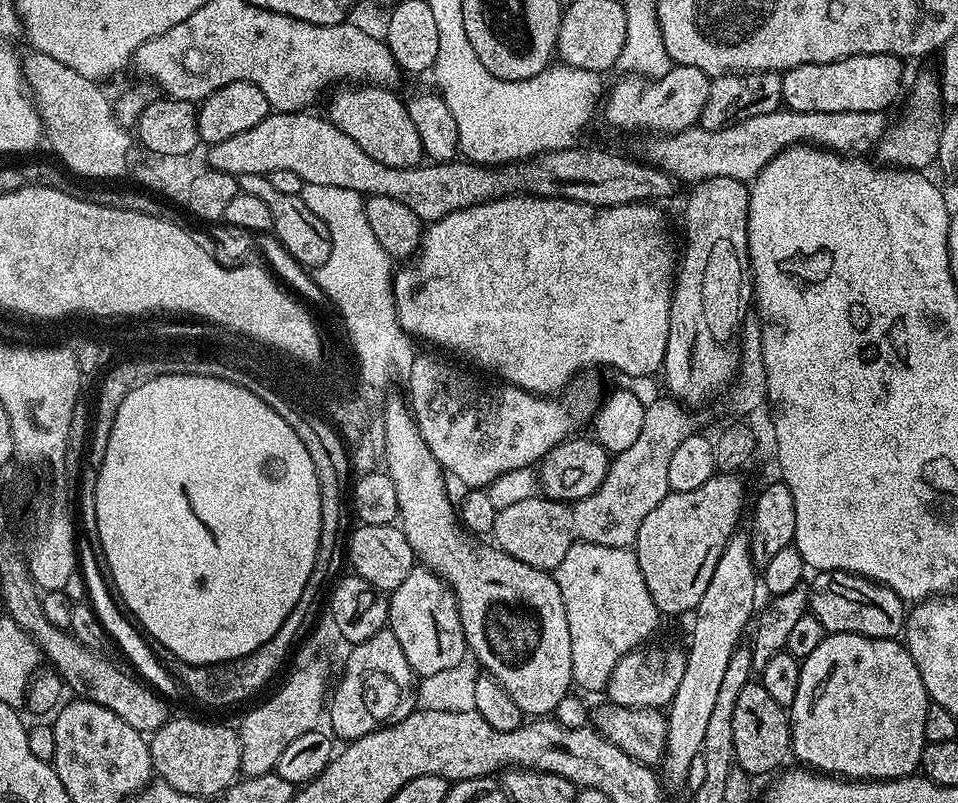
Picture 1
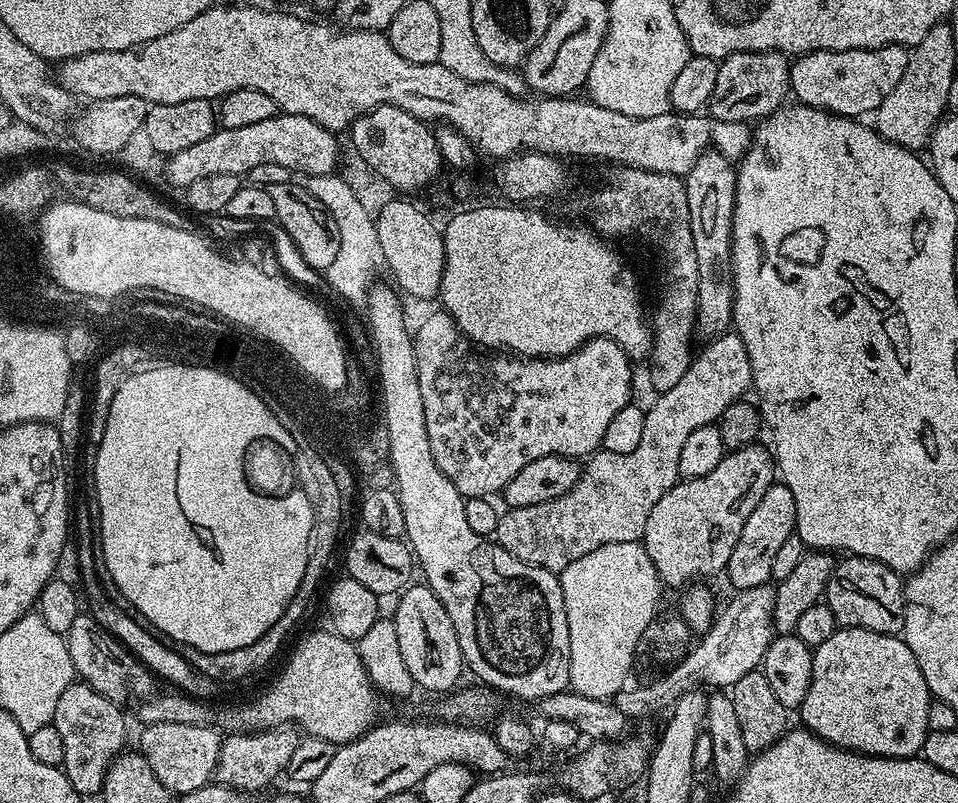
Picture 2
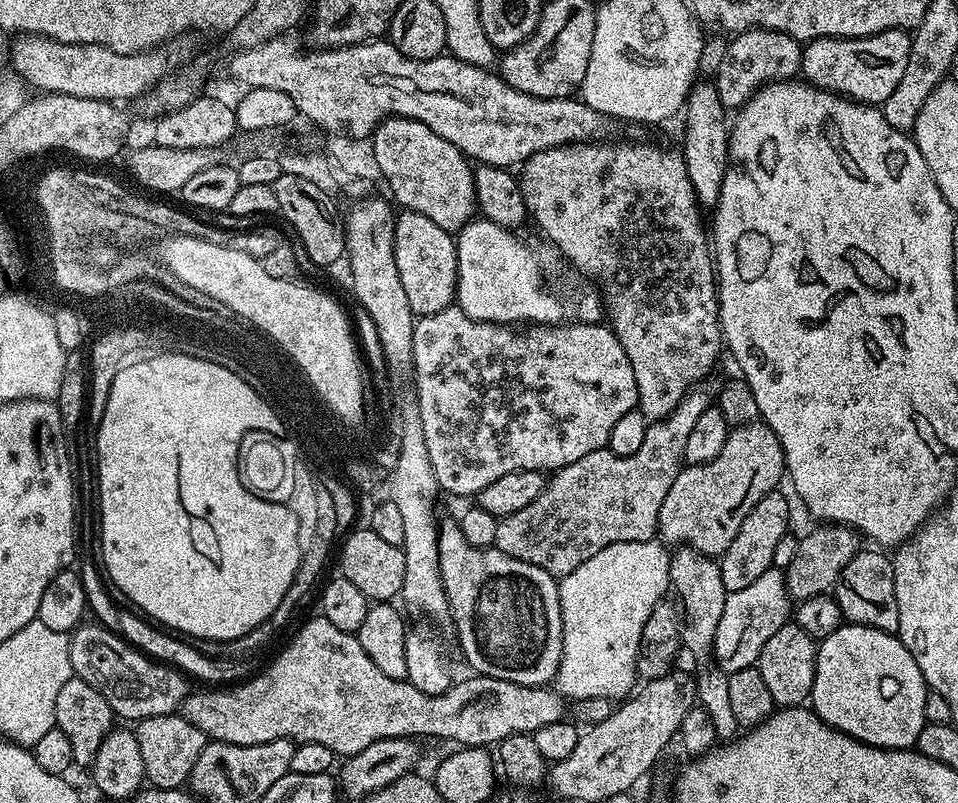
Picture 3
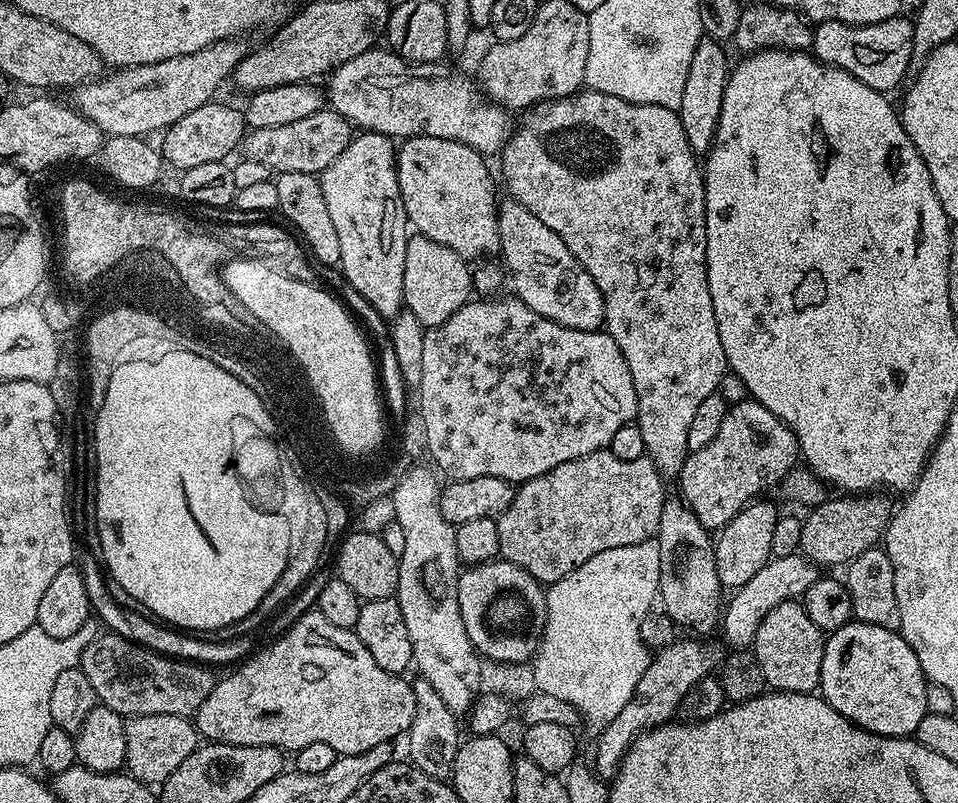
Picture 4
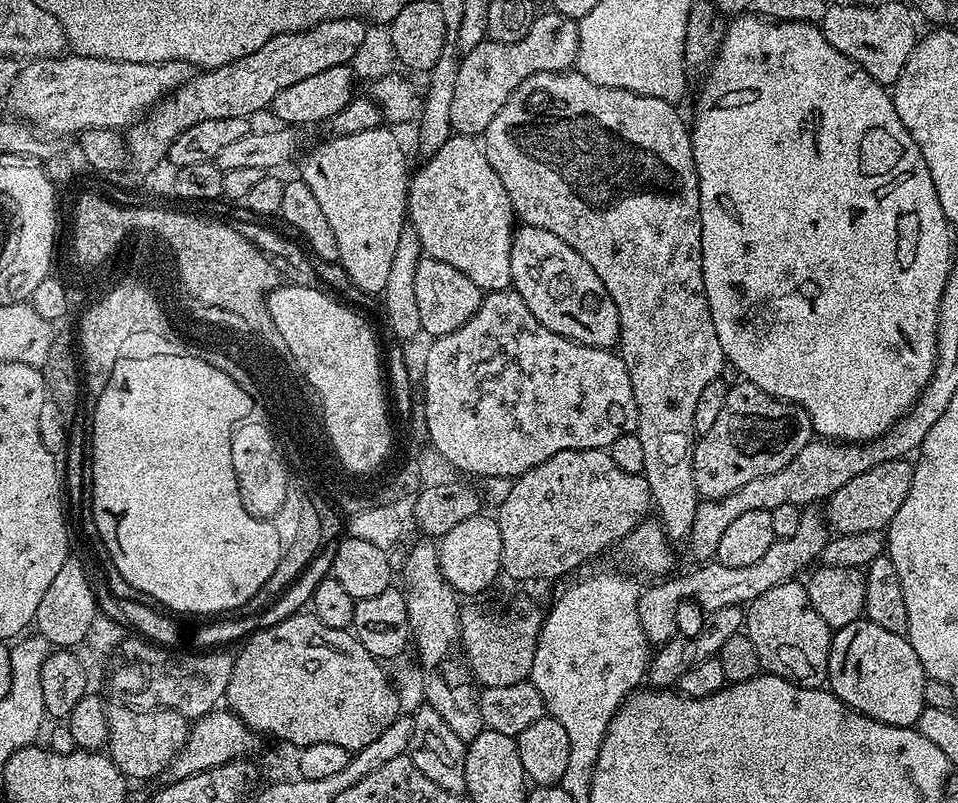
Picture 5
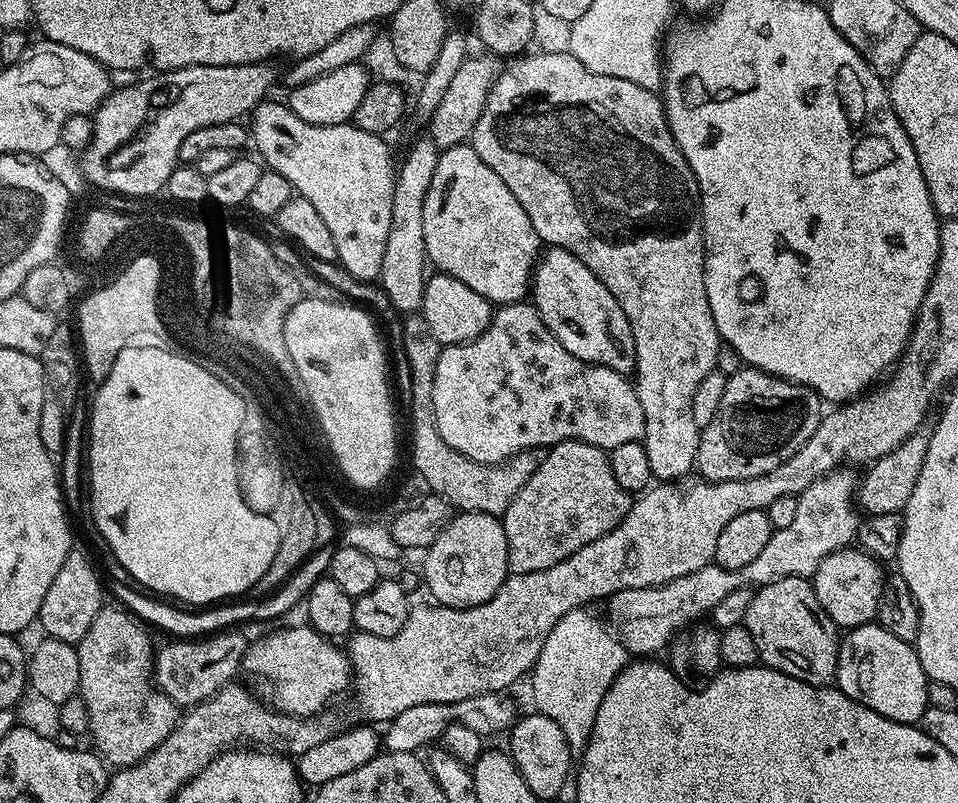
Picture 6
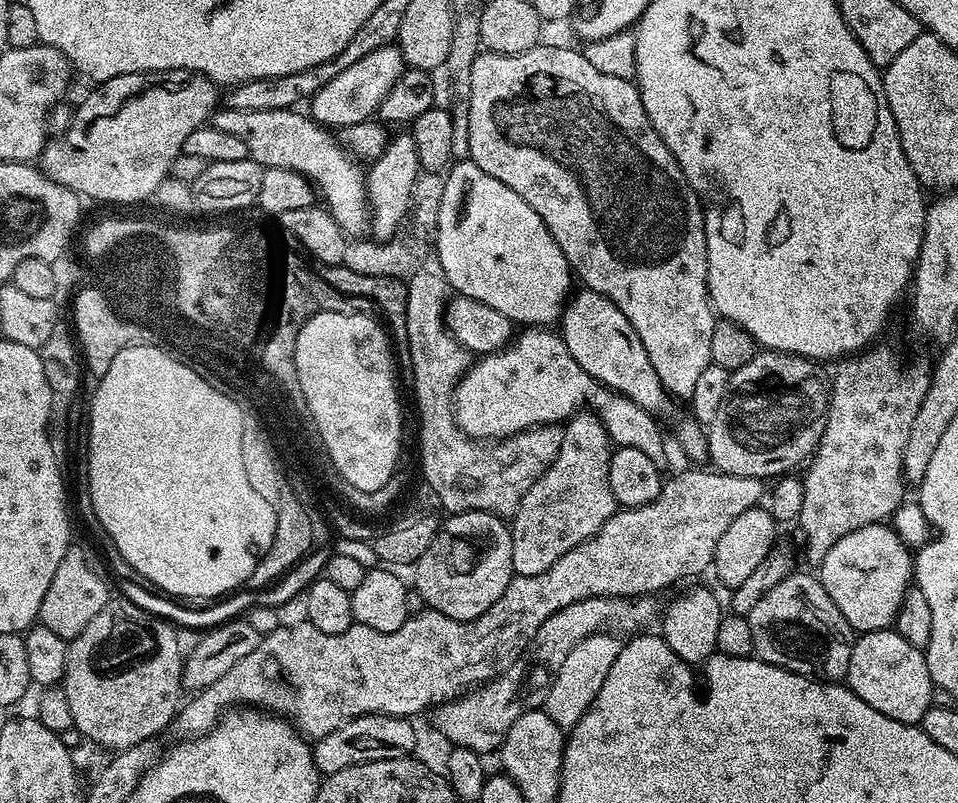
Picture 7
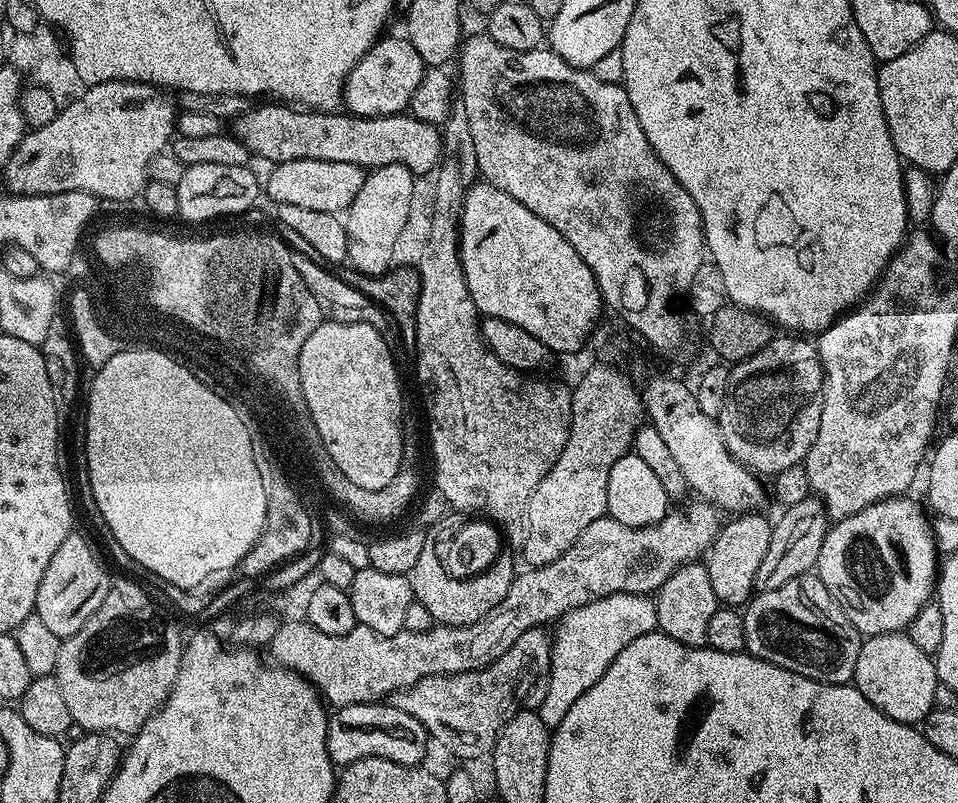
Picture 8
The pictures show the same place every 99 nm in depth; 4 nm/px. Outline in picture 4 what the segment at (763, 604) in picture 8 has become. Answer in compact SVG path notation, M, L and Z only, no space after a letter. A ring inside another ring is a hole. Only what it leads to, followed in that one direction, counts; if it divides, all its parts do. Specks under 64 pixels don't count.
M792 599L774 606L761 620L754 641L754 655L762 666L765 685L778 692L815 693L820 687L826 636L806 614L803 603Z

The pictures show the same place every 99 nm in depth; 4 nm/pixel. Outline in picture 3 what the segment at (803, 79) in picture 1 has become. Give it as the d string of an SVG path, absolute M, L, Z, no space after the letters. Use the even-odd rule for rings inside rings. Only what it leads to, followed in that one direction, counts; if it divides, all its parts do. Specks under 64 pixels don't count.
M903 28L849 40L841 36L818 38L803 45L800 72L807 83L824 92L837 92L839 96L847 96L860 104L883 106L906 71L911 45L912 37Z

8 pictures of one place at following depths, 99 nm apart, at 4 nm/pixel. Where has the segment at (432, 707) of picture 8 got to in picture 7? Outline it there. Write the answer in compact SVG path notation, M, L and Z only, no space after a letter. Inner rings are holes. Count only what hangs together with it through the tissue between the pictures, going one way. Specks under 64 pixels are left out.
M591 596L585 600L574 602L574 606L566 606L558 610L558 614L550 614L542 626L538 626L538 634L528 643L524 654L509 666L500 676L495 676L492 680L487 680L485 684L477 684L476 687L468 689L467 692L461 692L455 700L448 700L445 704L435 705L430 712L430 723L441 731L455 747L465 747L466 750L472 750L479 754L486 752L495 753L500 744L506 738L510 726L514 726L517 716L522 711L522 705L516 699L520 696L520 691L524 688L524 675L528 672L531 664L552 664L559 666L563 662L564 656L574 650L576 644L581 644L587 636L594 636L600 633L604 634L636 634L652 620L652 615L656 612L655 599L652 596Z

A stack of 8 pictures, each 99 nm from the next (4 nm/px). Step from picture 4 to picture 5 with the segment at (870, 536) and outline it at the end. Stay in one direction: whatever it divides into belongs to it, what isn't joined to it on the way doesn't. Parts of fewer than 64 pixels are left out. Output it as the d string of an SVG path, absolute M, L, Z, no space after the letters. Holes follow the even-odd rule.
M908 458L882 462L866 470L866 474L850 478L846 486L838 486L836 493L829 496L826 501L828 507L826 523L829 529L841 536L867 532L883 533L894 518L894 514L898 514L902 502L906 502L906 494L910 494L913 467L913 461Z

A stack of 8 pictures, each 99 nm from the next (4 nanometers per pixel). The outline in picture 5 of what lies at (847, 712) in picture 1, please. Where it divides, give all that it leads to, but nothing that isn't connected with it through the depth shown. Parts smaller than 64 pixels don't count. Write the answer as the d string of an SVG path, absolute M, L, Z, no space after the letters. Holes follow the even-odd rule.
M866 618L835 629L830 646L827 687L853 712L861 712L883 724L910 728L926 707L926 673L907 636L890 634Z

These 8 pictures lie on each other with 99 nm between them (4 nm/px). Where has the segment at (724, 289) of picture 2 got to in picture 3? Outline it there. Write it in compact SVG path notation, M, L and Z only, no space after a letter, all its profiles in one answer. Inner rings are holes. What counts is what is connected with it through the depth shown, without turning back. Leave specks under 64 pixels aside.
M693 83L688 91L687 101L682 109L684 120L684 148L682 155L686 174L690 174L690 186L694 186L696 201L705 209L715 209L720 197L722 178L728 169L728 133L729 121L724 121L726 109L722 106L722 98L718 98L715 83Z

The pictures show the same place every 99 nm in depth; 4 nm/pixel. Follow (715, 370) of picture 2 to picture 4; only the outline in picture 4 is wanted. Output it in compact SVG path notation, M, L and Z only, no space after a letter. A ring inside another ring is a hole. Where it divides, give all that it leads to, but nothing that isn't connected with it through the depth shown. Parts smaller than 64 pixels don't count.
M610 451L586 454L570 462L554 466L546 474L533 480L525 480L516 488L516 497L510 506L496 520L498 530L499 555L514 566L526 570L539 584L545 586L566 578L582 562L602 554L602 550L614 550L618 546L634 546L655 537L662 522L662 510L666 493L665 477L661 476L658 466L646 454L633 460L614 458Z

